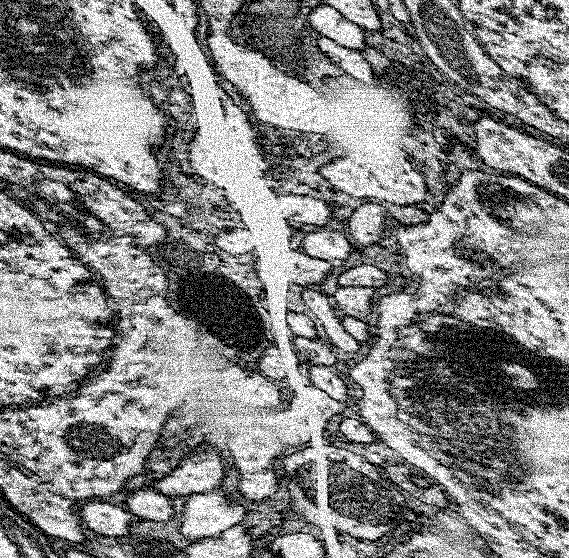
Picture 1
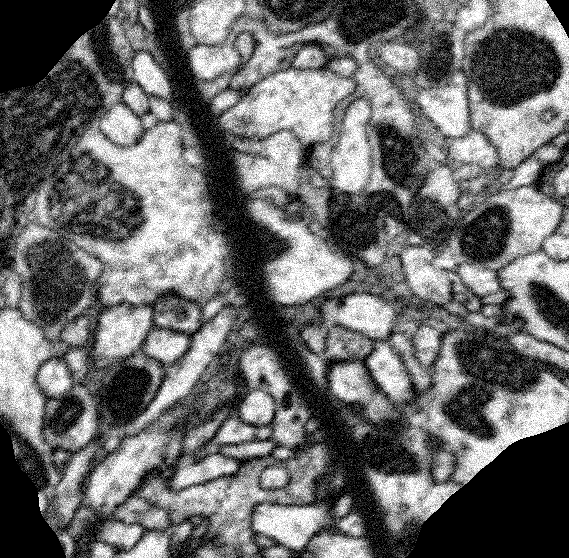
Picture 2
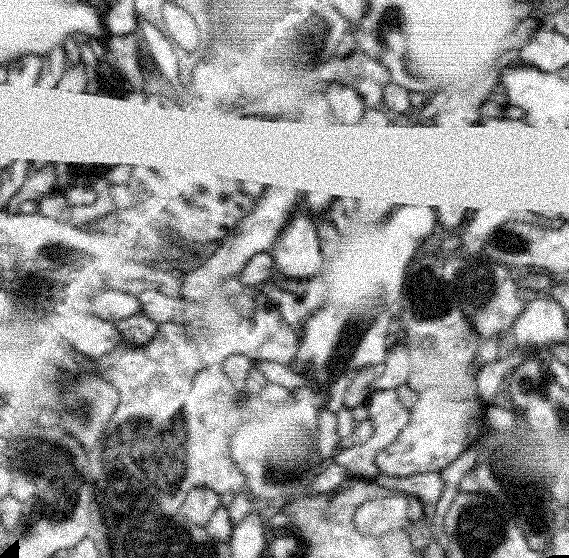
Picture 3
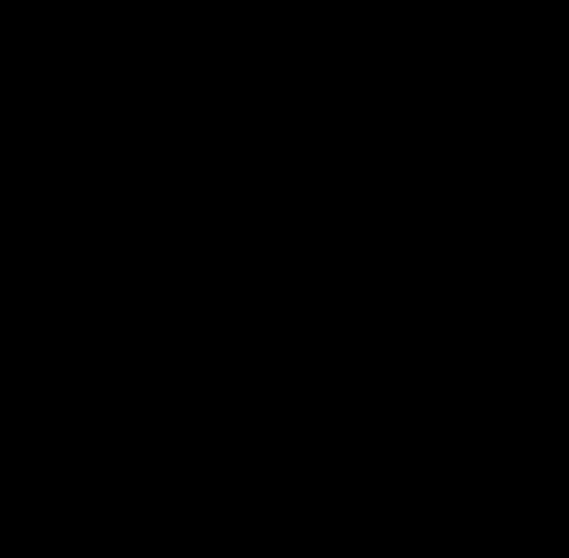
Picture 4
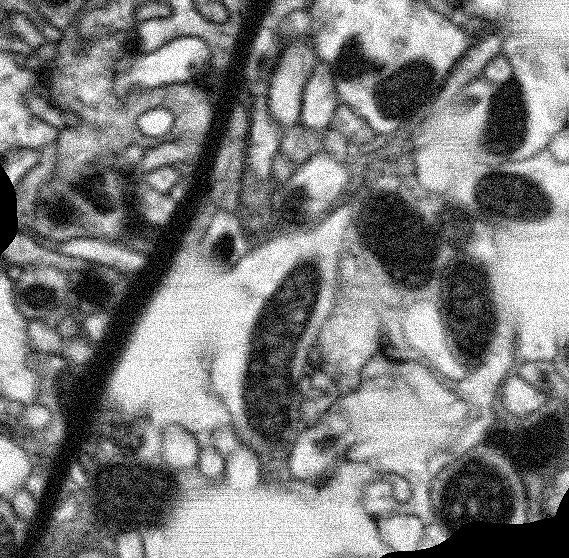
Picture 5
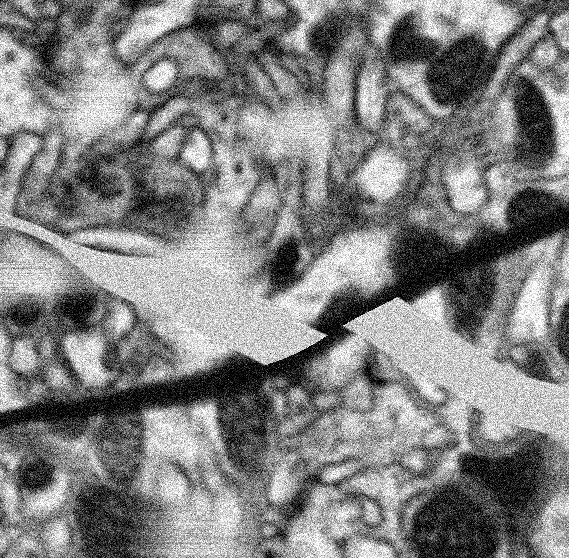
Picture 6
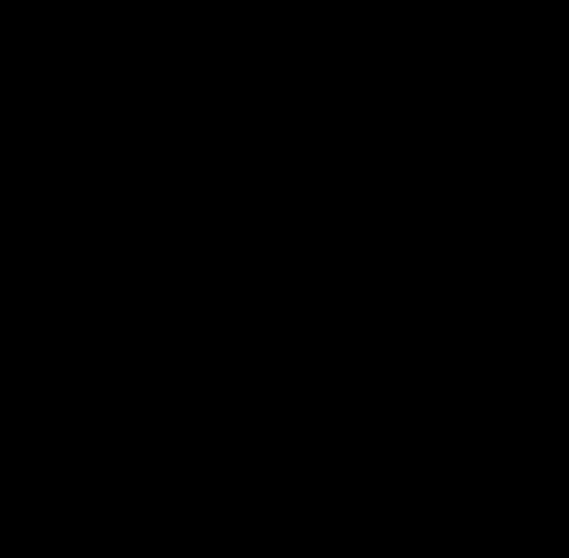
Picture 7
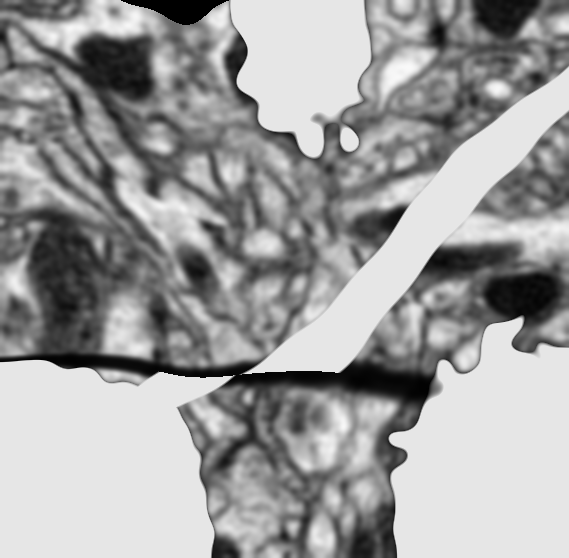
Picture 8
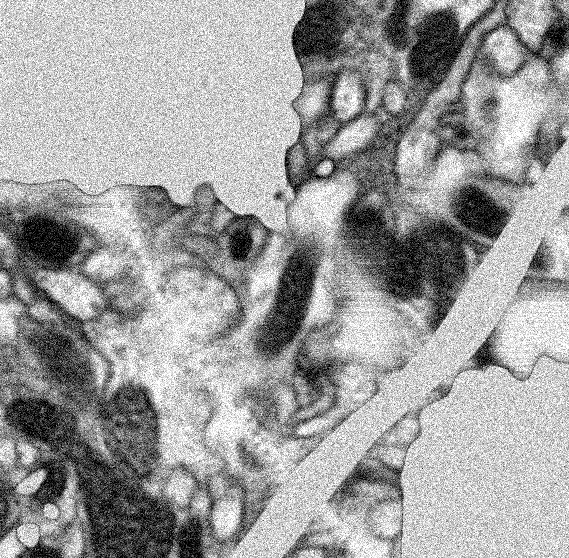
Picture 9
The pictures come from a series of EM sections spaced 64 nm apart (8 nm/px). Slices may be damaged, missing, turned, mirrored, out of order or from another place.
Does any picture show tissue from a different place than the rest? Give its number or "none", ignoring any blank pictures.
1

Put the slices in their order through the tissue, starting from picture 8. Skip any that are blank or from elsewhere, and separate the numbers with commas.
8, 3, 9, 2, 6, 5

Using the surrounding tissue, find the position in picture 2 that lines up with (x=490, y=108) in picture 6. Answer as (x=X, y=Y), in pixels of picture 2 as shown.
(x=523, y=337)

